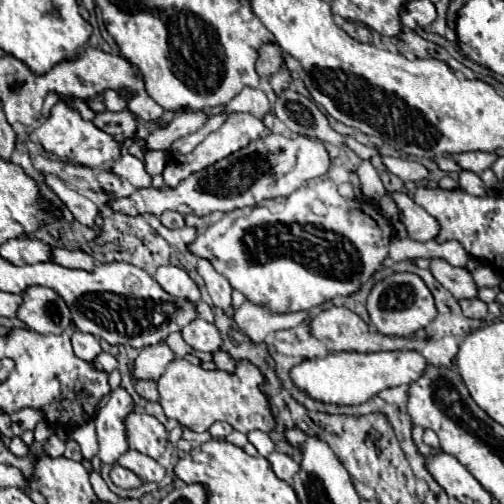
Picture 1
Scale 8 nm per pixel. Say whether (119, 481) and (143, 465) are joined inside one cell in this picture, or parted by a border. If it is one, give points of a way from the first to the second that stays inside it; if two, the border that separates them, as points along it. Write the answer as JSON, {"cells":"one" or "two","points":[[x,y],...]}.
{"cells":"two","points":[[118,462],[122,467],[130,469],[130,471],[136,473],[136,475],[138,475],[138,477],[140,477],[140,479],[142,479],[143,482]]}

